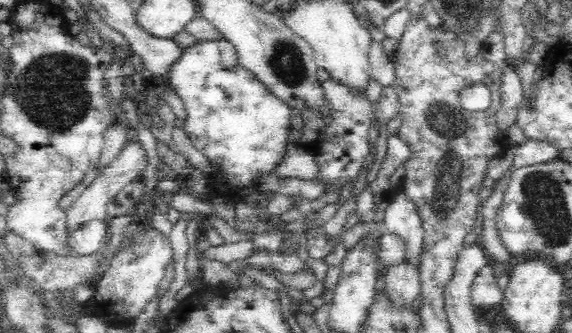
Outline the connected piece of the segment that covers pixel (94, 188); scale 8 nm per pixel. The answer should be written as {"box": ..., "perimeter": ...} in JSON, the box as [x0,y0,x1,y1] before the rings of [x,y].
{"box":[66,140,147,234],"perimeter":[[[137,140],[127,142],[119,154],[109,162],[109,165],[89,184],[89,187],[77,200],[73,201],[71,207],[66,212],[66,220],[68,225],[68,233],[71,234],[73,230],[77,230],[81,224],[89,222],[94,219],[106,219],[107,204],[111,199],[115,199],[119,191],[121,191],[127,184],[131,183],[136,177],[142,176],[141,172],[147,168],[147,152],[145,146]]]}

